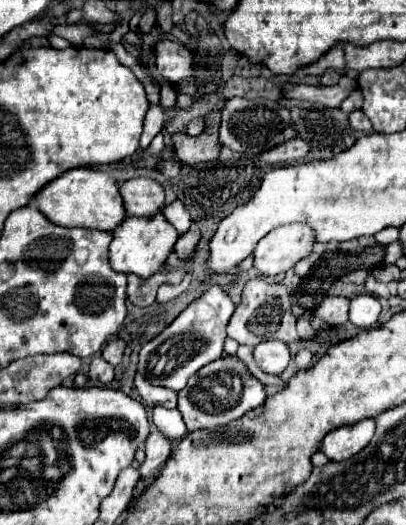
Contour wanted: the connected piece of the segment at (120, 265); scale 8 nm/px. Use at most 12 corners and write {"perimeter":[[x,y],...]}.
{"perimeter":[[164,213],[124,217],[110,265],[150,277],[178,239]]}

